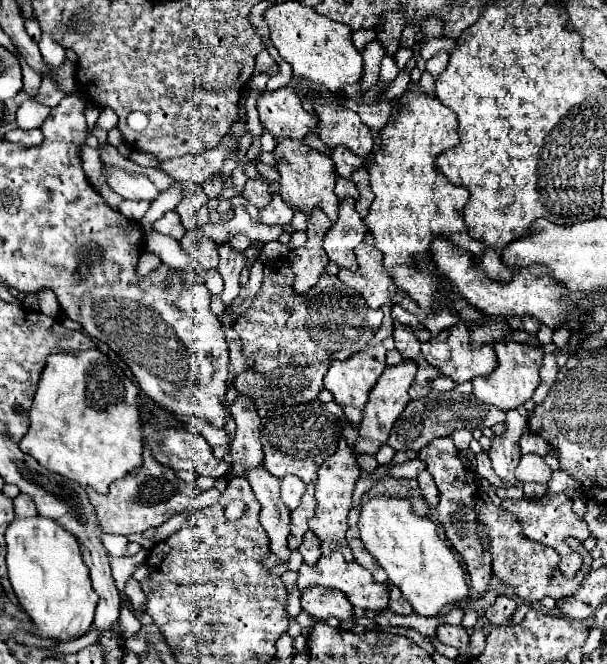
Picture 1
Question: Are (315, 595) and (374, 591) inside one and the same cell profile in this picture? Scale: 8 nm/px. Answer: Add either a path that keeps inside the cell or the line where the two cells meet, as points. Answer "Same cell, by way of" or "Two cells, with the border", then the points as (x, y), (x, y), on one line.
Two cells, with the border (301, 591), (313, 585), (332, 587), (333, 589), (341, 590), (346, 595), (346, 598), (348, 598), (348, 600), (352, 603), (353, 607)

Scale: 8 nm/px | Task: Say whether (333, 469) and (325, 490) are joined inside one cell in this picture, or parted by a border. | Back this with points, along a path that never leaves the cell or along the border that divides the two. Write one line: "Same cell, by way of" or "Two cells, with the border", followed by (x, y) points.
Same cell, by way of (328, 480)

